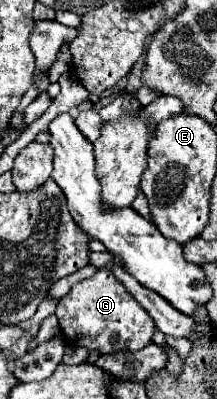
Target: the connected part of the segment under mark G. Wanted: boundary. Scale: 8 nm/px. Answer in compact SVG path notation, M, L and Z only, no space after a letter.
M99 268L91 278L75 284L67 296L63 296L55 310L59 326L69 346L85 346L99 350L101 354L119 350L141 350L151 344L155 322L143 310L143 306L113 278L111 270Z

